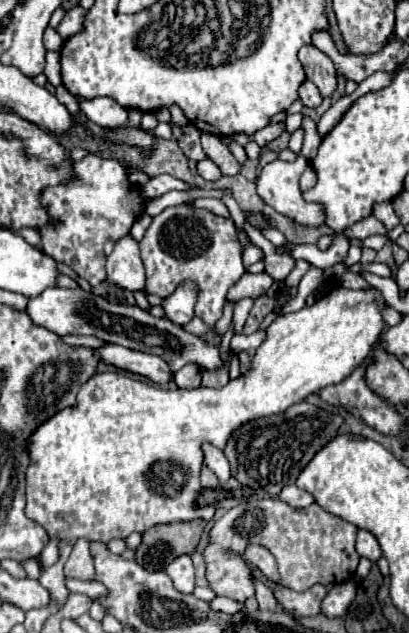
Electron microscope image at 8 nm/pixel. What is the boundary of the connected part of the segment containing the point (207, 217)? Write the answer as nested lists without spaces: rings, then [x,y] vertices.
[[[190,204],[170,206],[152,218],[152,224],[140,242],[140,256],[146,268],[146,292],[166,298],[178,284],[184,284],[186,280],[194,282],[198,288],[196,316],[208,326],[218,322],[230,286],[244,274],[242,246],[234,222]]]

